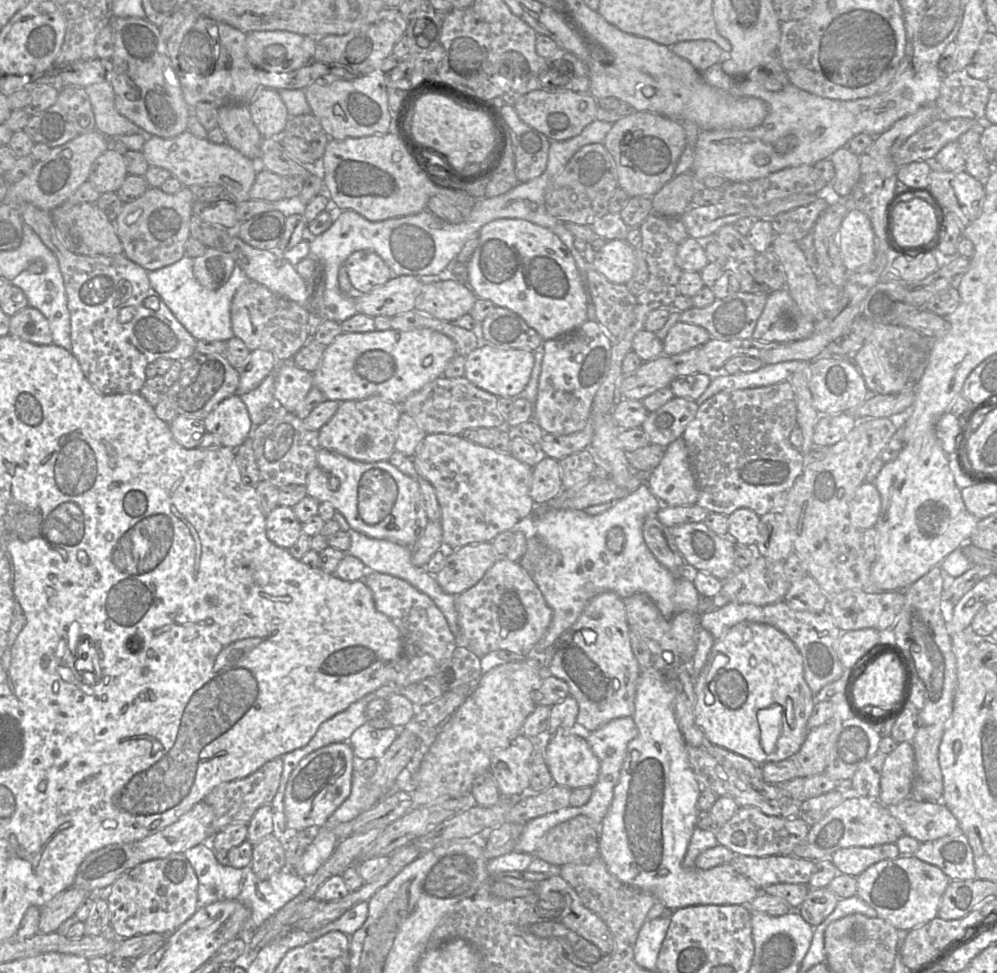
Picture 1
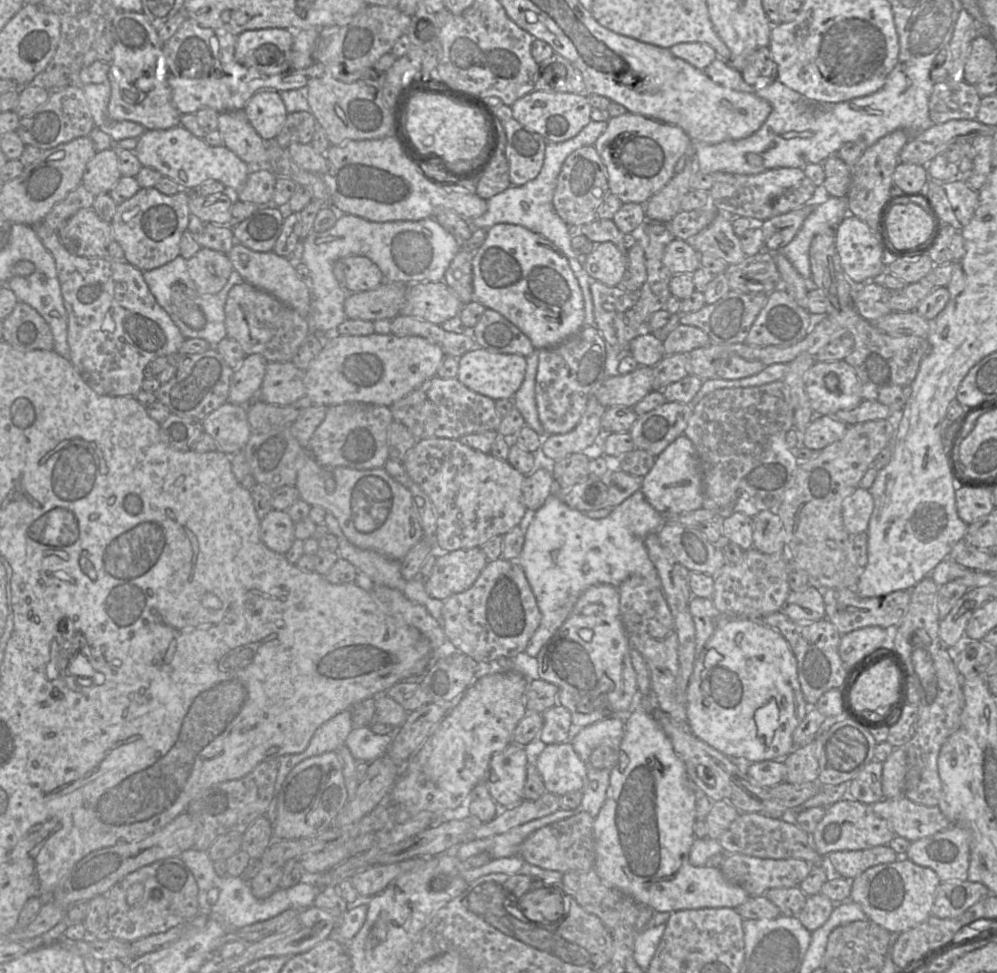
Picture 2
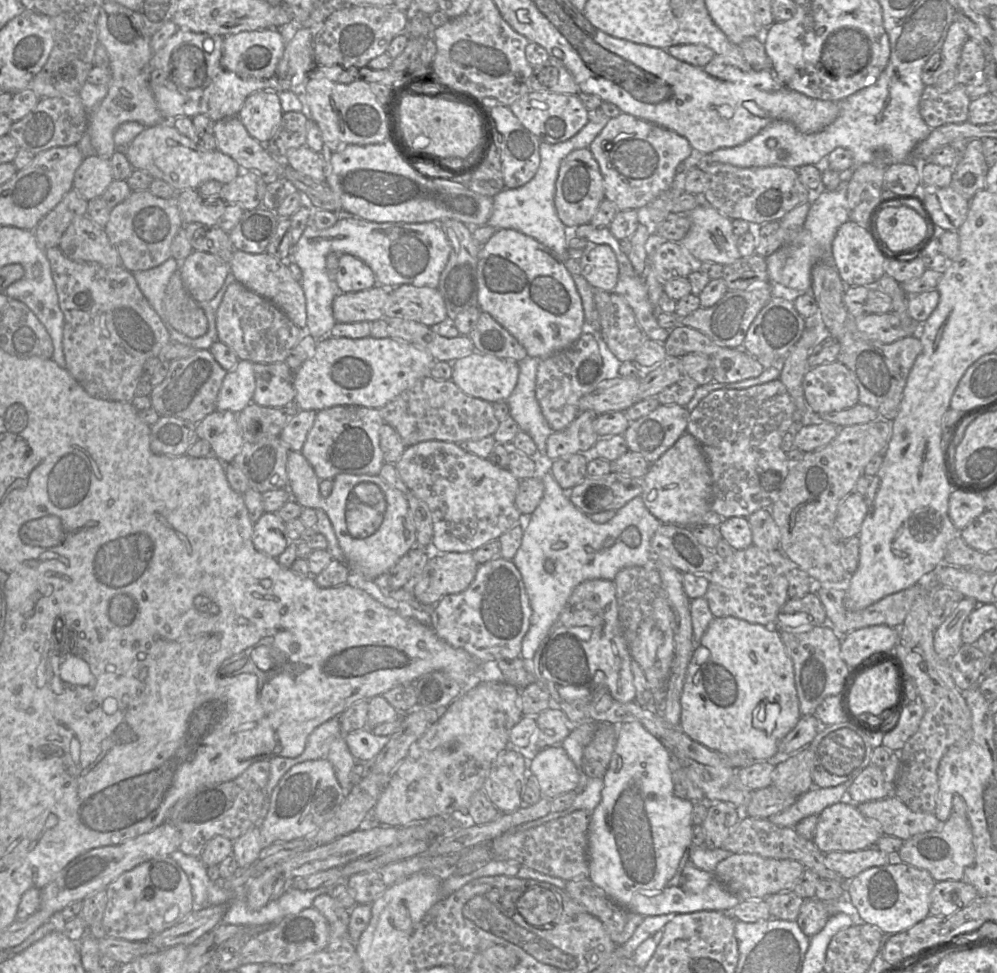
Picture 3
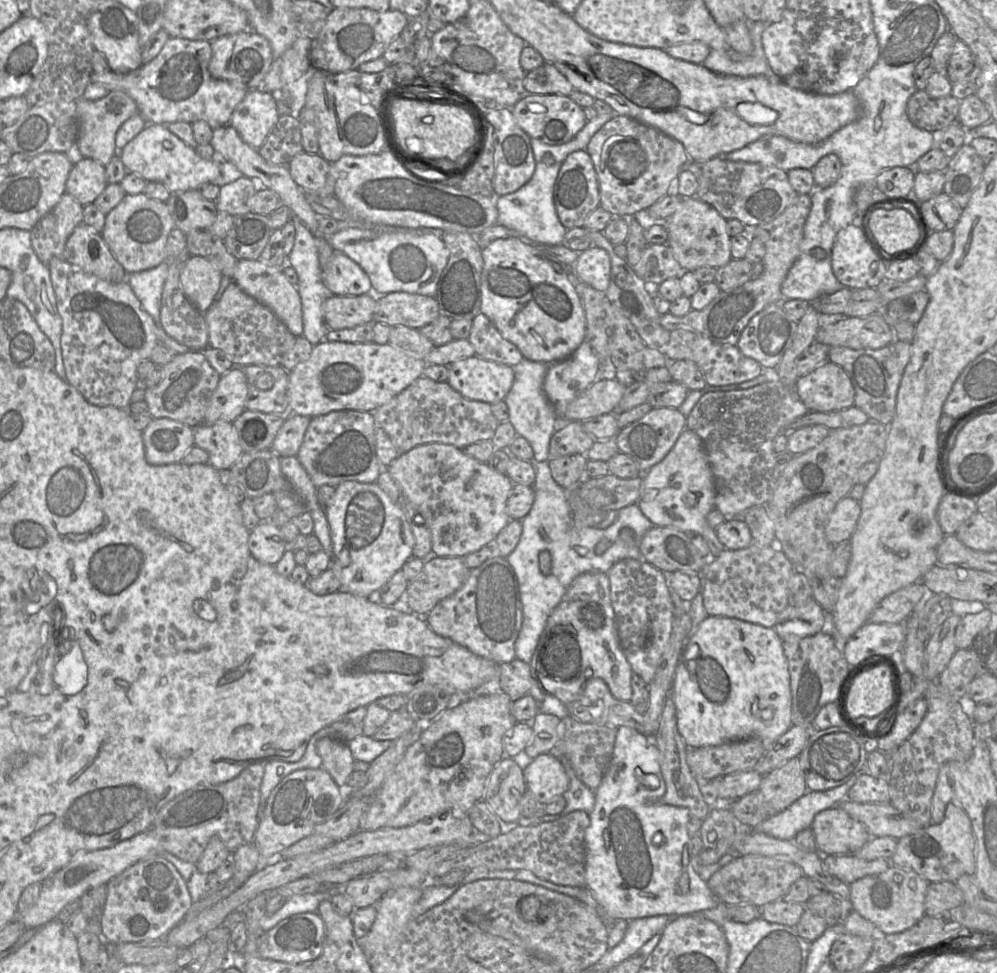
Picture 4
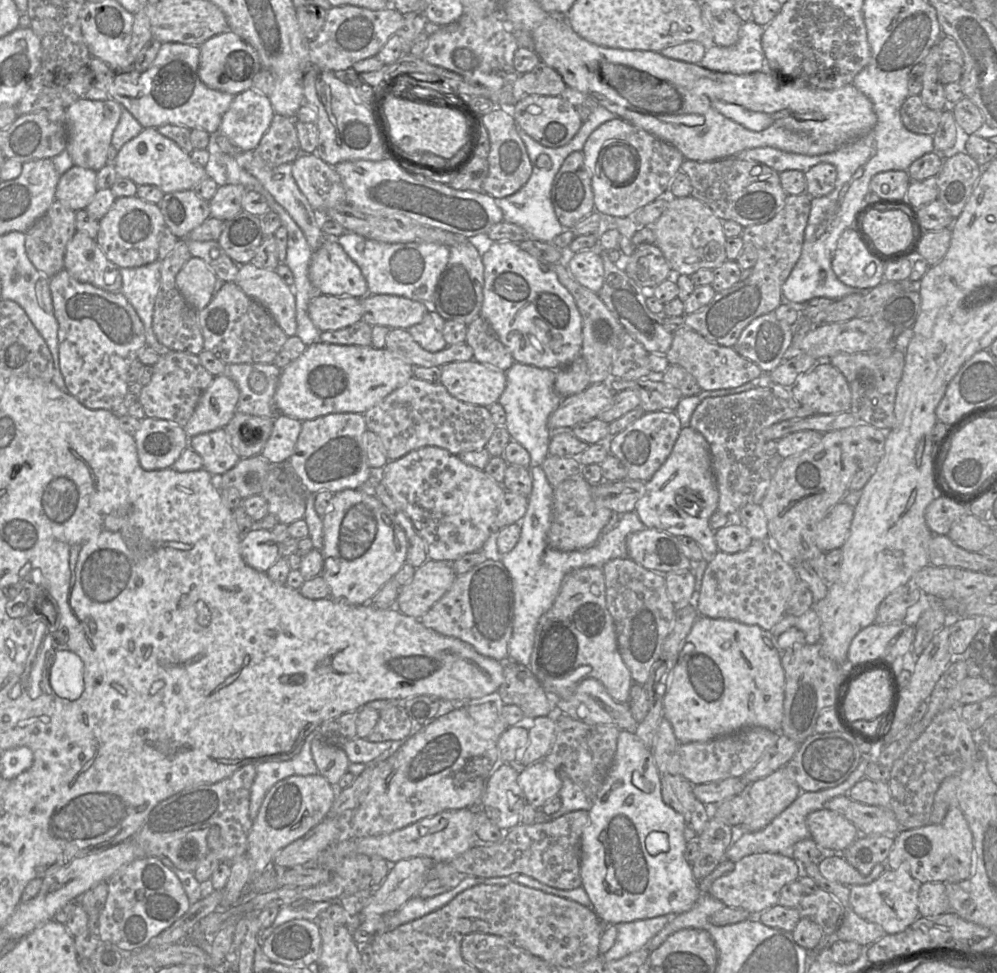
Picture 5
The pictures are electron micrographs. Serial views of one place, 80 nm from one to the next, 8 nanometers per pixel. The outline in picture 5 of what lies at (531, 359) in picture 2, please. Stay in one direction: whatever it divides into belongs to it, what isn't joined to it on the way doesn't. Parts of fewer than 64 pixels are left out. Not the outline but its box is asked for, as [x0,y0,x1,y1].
[498,362,565,467]

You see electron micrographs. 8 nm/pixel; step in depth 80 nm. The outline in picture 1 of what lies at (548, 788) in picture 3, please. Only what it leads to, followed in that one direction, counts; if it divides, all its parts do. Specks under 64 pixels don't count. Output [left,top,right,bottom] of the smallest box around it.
[544,733,600,790]

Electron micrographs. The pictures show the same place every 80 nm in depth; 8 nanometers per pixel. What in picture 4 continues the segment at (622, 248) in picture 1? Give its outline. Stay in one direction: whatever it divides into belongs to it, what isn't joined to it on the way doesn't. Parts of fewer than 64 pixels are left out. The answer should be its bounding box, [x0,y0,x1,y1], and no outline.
[572,245,611,292]

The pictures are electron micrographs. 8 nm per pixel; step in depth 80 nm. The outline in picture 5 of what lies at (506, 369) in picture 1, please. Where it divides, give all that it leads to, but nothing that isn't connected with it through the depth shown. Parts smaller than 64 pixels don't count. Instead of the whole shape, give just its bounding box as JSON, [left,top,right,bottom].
[440,359,506,407]

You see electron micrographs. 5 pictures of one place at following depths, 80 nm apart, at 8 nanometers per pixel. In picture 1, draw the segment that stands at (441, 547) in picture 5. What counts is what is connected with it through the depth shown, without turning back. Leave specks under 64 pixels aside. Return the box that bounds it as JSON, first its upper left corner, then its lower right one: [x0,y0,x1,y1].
[411,434,535,549]

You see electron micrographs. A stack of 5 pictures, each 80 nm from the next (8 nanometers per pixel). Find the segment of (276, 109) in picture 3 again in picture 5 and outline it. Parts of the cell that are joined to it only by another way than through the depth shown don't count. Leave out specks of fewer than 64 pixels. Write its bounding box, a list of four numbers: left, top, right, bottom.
[219,88,274,153]

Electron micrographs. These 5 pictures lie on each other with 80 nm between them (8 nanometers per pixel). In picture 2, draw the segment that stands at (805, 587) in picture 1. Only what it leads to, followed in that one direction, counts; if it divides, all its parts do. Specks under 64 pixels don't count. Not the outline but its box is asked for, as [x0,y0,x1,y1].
[781,585,826,623]

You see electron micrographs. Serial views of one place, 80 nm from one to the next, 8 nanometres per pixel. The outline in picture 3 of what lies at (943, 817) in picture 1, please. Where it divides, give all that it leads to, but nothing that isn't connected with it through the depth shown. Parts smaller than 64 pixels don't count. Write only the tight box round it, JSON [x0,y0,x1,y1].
[857,795,941,841]

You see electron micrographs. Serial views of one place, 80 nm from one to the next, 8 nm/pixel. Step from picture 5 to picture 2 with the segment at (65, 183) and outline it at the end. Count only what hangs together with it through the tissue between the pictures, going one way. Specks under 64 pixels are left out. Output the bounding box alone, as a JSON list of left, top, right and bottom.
[81,147,121,196]

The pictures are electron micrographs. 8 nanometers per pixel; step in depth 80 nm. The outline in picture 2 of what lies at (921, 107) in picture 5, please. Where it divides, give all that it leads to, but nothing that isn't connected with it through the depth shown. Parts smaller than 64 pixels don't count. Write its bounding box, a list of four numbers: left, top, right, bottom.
[929,81,981,124]

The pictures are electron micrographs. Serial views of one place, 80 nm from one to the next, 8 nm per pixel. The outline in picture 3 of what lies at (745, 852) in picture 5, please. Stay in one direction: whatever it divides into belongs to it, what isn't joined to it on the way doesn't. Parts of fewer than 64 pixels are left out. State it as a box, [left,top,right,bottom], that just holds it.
[768,780,853,828]

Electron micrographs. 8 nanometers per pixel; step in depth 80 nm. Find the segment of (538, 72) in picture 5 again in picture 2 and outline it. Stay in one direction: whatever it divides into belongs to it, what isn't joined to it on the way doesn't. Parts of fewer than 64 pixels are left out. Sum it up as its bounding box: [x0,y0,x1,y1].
[535,53,585,94]

